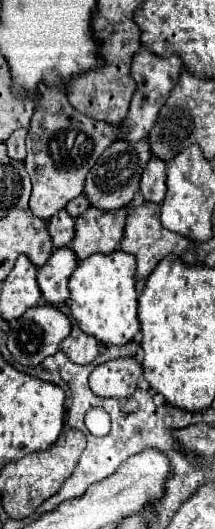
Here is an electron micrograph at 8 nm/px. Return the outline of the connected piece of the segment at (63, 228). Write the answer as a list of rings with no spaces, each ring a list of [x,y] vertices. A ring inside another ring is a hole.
[[[61,210],[57,216],[53,216],[49,220],[49,226],[47,226],[49,234],[51,234],[51,240],[53,240],[53,248],[63,248],[63,246],[69,246],[73,236],[75,236],[75,220],[65,212]]]

